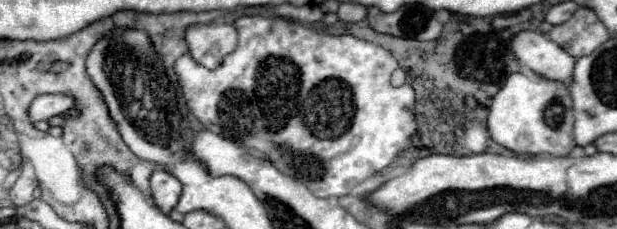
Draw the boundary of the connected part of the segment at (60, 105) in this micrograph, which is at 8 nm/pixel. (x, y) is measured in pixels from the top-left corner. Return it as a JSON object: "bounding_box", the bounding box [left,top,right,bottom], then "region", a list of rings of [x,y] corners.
{"bounding_box":[29,93,75,121],"region":[[[65,93],[39,95],[29,107],[29,117],[31,117],[31,121],[47,121],[55,115],[65,113],[73,105],[75,105],[75,97],[69,97]]]}

